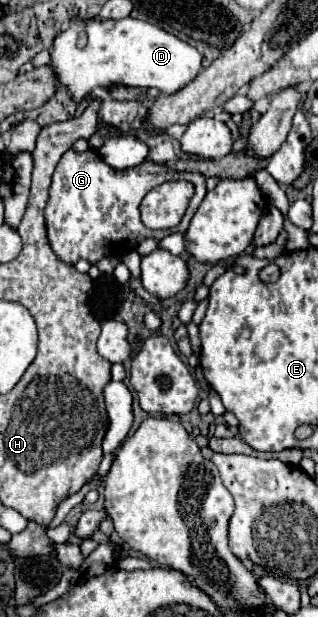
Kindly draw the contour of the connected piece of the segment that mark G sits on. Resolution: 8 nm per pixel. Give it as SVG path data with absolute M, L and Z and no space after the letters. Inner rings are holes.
M69 148L59 160L49 188L49 200L45 206L47 238L55 256L69 266L73 266L81 258L89 264L97 264L105 256L125 256L135 250L145 238L161 240L169 234L185 232L195 210L203 202L205 192L205 176L201 176L199 172L175 172L165 164L157 164L149 158L139 166L115 170L101 158L97 150L89 148L85 152L75 152L73 148ZM167 180L189 180L195 184L195 194L177 228L149 230L139 218L139 202L155 184L163 184Z

